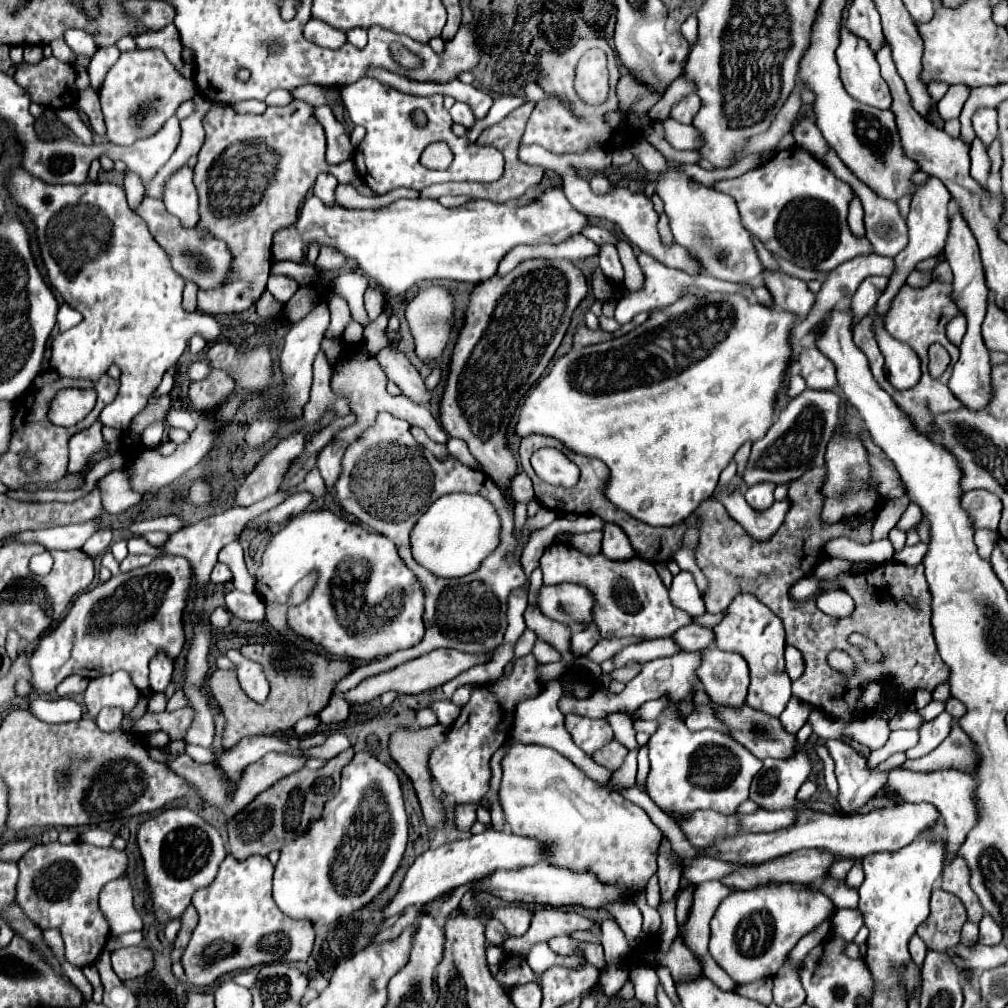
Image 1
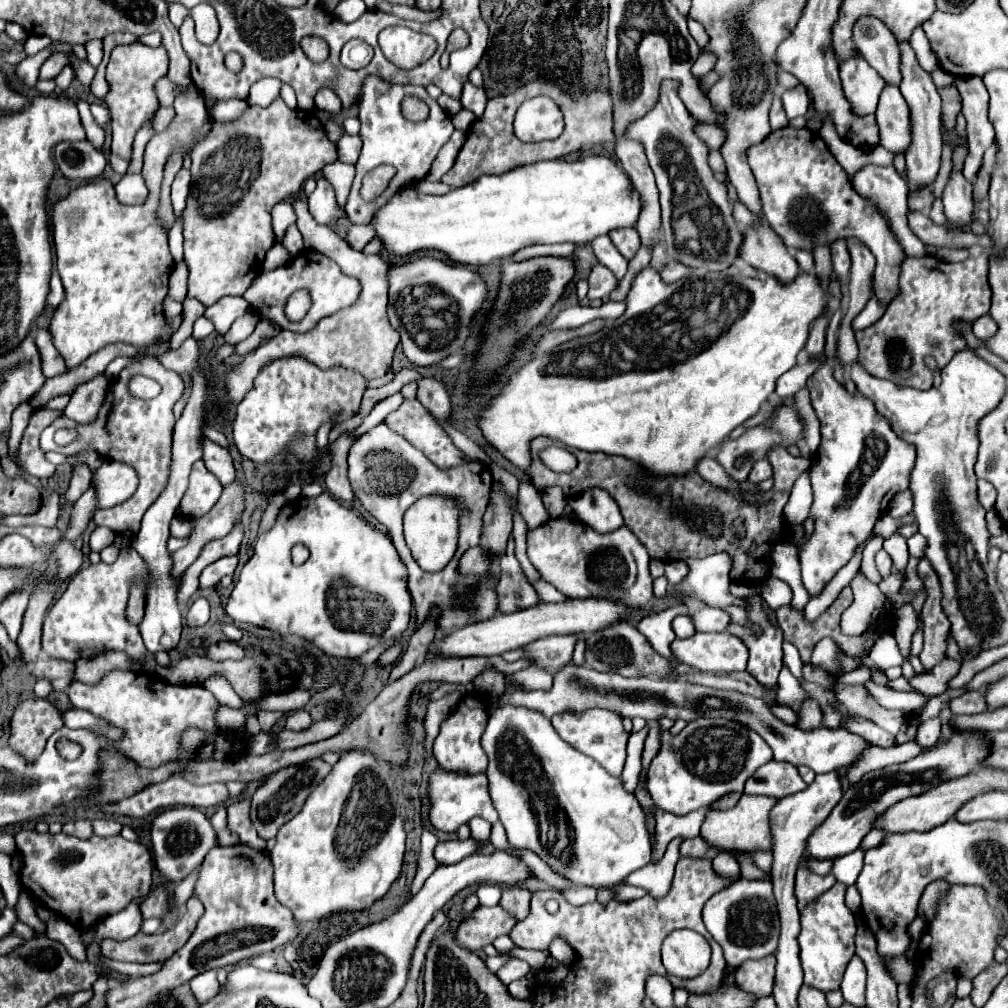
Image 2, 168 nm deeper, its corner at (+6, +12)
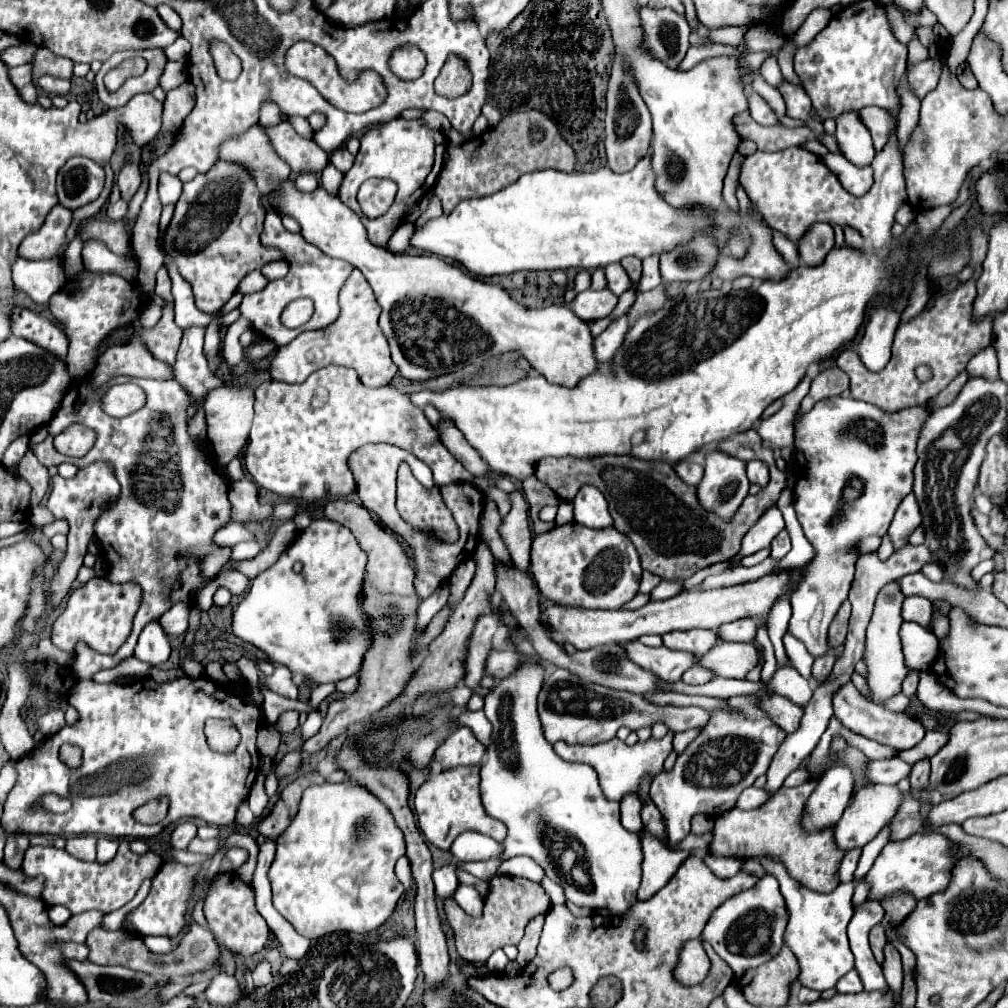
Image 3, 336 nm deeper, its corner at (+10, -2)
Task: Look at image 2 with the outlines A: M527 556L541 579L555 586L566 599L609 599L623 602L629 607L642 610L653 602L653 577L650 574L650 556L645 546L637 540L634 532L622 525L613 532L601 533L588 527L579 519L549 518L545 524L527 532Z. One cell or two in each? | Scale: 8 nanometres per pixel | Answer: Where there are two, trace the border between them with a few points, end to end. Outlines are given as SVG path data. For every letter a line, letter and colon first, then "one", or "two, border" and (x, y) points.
A: one

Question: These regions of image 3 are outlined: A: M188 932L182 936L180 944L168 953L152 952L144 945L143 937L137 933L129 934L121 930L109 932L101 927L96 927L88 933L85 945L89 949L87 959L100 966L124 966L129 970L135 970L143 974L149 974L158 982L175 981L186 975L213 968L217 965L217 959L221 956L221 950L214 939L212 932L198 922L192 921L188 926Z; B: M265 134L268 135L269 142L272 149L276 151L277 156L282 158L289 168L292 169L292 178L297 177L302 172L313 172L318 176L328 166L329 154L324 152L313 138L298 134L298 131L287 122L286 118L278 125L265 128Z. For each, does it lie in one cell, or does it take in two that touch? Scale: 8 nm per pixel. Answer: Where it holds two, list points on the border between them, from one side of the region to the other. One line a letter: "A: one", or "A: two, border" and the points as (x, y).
A: one
B: one

